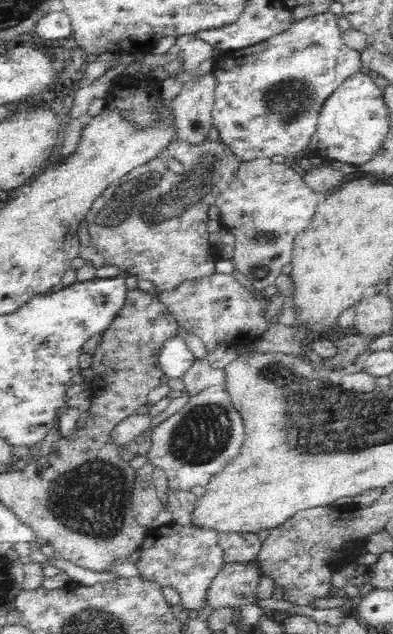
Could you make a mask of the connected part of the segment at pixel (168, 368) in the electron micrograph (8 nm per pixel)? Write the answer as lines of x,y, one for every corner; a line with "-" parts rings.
178,335
159,349
156,359
163,375
171,378
181,378
196,362
196,357
188,349
183,337

